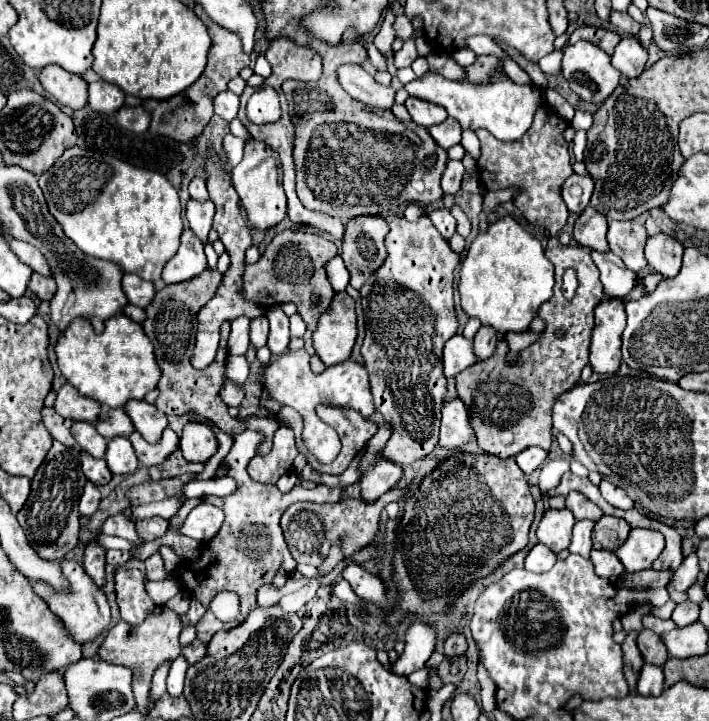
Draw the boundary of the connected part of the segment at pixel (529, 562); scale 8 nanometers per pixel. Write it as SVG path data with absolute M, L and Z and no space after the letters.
M536 544L526 556L526 570L528 572L548 572L554 566L554 552L548 550L544 544Z

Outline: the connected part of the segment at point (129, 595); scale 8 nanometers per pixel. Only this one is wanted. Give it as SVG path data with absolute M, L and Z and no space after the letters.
M116 570L116 602L120 606L122 620L132 626L144 622L144 618L154 610L154 602L146 592L146 582L148 578L140 570Z

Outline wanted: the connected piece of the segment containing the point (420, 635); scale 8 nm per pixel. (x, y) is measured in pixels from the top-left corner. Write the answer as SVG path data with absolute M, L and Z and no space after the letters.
M413 622L406 633L404 652L392 664L392 672L400 676L408 676L420 670L434 652L434 642L436 642L436 634L431 624Z

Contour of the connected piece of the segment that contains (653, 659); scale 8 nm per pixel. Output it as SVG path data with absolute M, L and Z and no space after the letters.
M644 630L638 634L638 648L644 656L644 662L648 662L648 664L664 666L664 662L668 660L668 650L666 650L662 638L658 634L654 634L652 630Z

